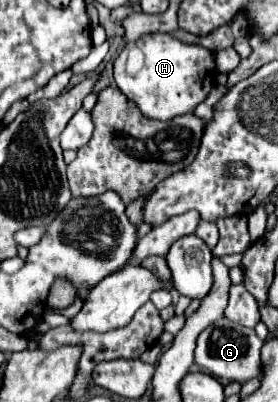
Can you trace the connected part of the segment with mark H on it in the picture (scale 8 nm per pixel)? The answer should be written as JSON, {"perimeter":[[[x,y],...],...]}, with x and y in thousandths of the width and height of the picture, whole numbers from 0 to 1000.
{"perimeter":[[[608,85],[507,90],[486,104],[457,104],[442,129],[414,149],[414,209],[421,219],[500,264],[529,294],[615,299],[629,289],[687,284],[773,214],[781,164],[773,134],[730,114],[665,109]]]}

